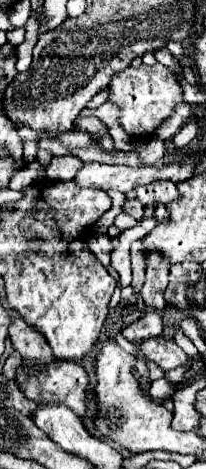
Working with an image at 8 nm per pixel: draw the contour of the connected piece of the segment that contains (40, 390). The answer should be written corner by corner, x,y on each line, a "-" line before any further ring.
52,361
52,365
48,365
42,373
32,373
32,375
24,375
22,367
16,373
16,383
20,387
20,391
36,401
38,405
66,405
70,407
80,419
86,417
86,389
90,385
90,377
84,371
82,365
78,363
56,363

